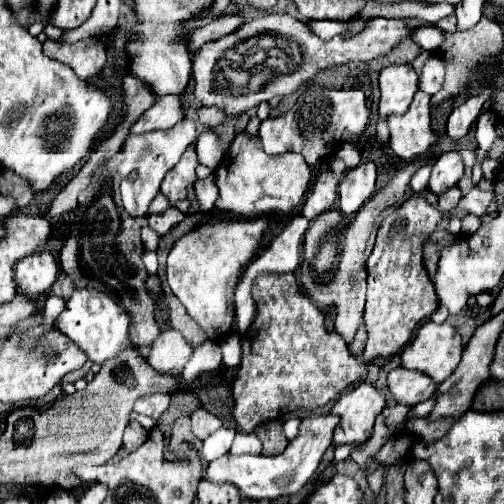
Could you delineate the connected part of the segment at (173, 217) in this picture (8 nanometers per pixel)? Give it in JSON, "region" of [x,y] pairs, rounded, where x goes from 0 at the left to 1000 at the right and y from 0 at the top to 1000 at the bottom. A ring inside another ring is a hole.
{"region":[[[331,415],[323,423],[312,423],[312,427],[296,427],[296,450],[304,458],[312,458],[315,466],[327,466],[335,454],[343,454],[367,427],[355,419],[355,415]]]}

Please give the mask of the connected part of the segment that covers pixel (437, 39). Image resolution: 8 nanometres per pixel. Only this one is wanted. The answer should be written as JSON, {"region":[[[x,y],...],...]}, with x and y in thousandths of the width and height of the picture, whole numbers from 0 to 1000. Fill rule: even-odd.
{"region":[[[827,50],[827,54],[815,58],[815,73],[812,77],[819,77],[839,97],[863,103],[883,79],[883,71],[877,71],[877,62],[863,52]]]}

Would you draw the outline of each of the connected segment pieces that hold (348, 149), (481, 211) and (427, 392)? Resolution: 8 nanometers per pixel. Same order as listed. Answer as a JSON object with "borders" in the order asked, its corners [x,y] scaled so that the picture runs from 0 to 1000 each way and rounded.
{"borders":[[[[681,284],[681,288],[673,288],[669,300],[665,300],[665,308],[669,308],[673,315],[681,315],[692,335],[704,331],[708,323],[716,323],[716,304],[712,304],[712,296],[708,296],[700,284]]],[[[940,371],[929,385],[915,393],[905,417],[923,417],[927,423],[954,431],[966,421],[974,395],[978,395],[974,379],[962,383],[962,379],[952,377],[948,371]]],[[[800,728],[772,736],[768,764],[772,764],[780,792],[788,800],[800,800],[812,808],[823,808],[827,800],[851,792],[867,768],[867,760],[855,748],[847,748],[843,740],[812,736]]]]}

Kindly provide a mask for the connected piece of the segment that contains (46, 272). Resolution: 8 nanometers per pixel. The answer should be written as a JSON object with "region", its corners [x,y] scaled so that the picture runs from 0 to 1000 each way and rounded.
{"region":[[[97,498],[65,502],[34,522],[30,558],[34,577],[58,593],[73,593],[101,577],[117,542],[113,514]]]}

